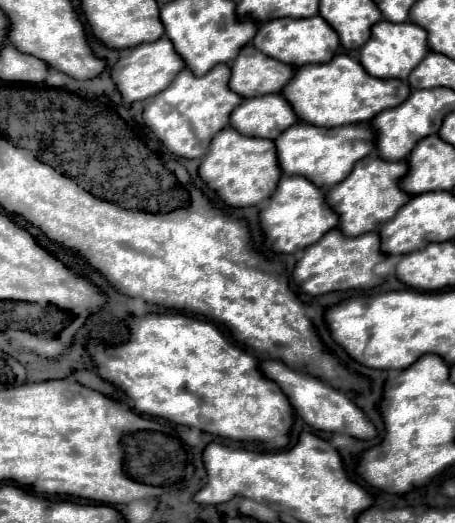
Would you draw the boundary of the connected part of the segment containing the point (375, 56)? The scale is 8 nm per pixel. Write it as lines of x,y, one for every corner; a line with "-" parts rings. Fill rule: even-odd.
383,19
371,27
369,41
359,49
359,63
371,77
405,81
409,77
411,69
415,69
415,65
419,65
419,61
423,61
423,57
427,53
429,53
427,33
419,25
415,25
411,21
395,25
395,23

